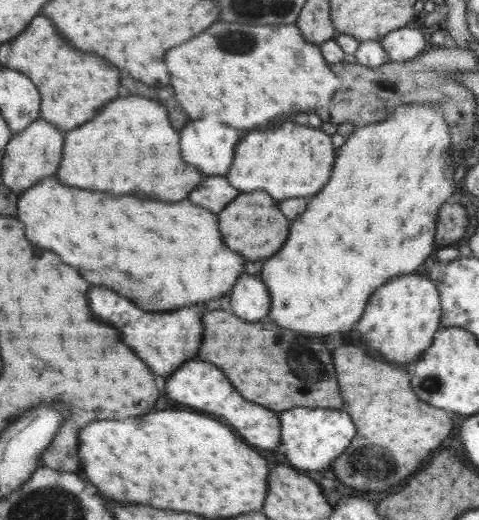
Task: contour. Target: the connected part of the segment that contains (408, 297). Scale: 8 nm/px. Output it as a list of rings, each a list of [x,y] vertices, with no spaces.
[[[422,274],[396,277],[374,291],[356,327],[368,341],[368,347],[380,351],[384,359],[392,359],[392,363],[412,363],[430,347],[432,337],[440,327],[442,311],[439,296],[430,279]]]

